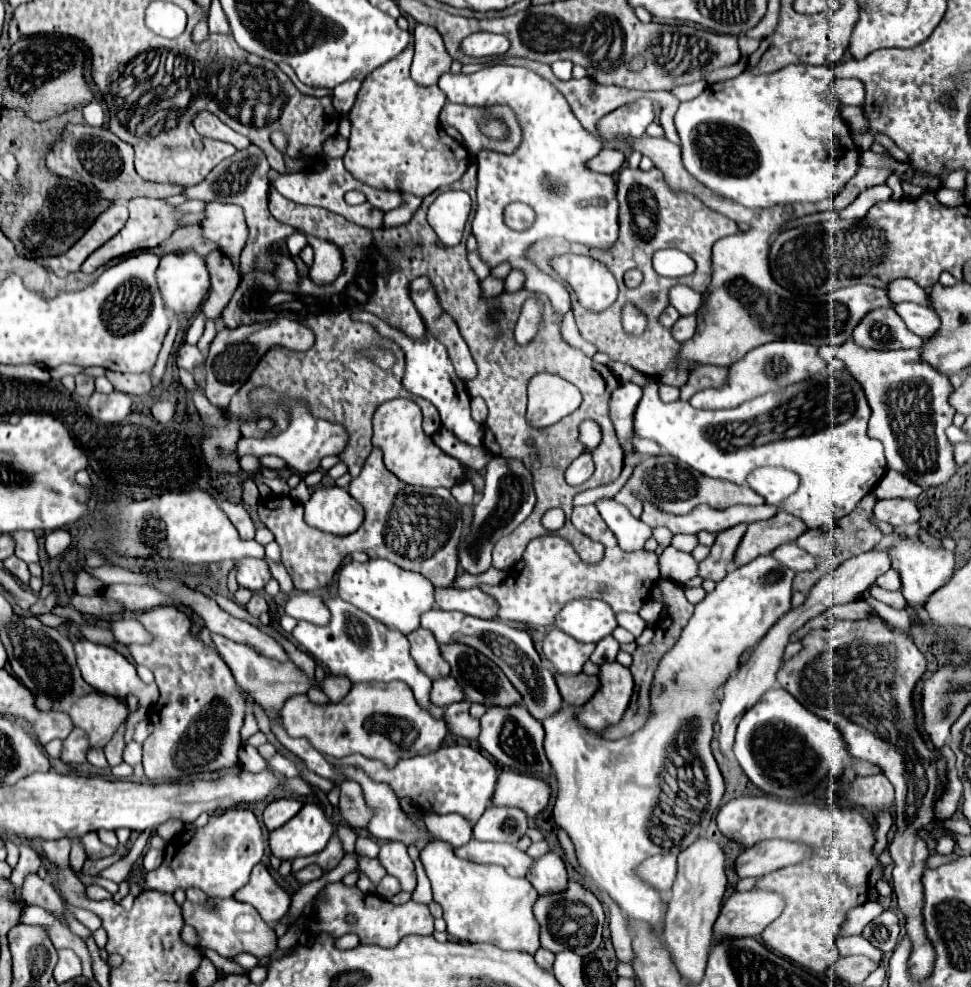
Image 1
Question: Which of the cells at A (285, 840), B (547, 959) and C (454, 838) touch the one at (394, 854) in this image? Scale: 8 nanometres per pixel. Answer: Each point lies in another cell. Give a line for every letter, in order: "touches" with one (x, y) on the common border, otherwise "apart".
A: apart
B: apart
C: apart

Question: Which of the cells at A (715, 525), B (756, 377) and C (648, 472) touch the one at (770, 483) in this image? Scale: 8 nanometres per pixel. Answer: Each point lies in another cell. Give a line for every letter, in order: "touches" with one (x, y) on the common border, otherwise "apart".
A: touches (771, 504)
B: apart
C: touches (756, 492)

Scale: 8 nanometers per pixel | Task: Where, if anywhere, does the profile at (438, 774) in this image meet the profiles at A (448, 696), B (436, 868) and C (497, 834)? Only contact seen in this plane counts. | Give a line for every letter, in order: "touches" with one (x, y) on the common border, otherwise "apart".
A: apart
B: apart
C: touches (482, 813)

